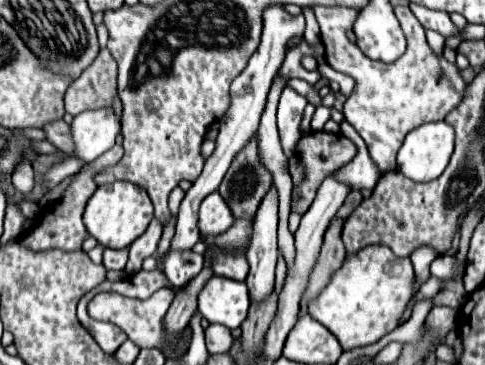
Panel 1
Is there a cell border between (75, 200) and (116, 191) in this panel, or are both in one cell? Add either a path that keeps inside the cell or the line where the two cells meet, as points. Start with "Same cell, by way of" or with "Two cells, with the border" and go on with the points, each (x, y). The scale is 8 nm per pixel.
Two cells, with the border (90, 237), (83, 222), (83, 216), (87, 202), (93, 196), (98, 186)

